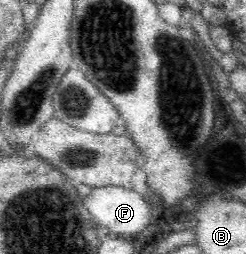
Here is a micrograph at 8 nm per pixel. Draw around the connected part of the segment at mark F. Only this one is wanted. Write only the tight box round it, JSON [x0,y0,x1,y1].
[83,188,151,238]

